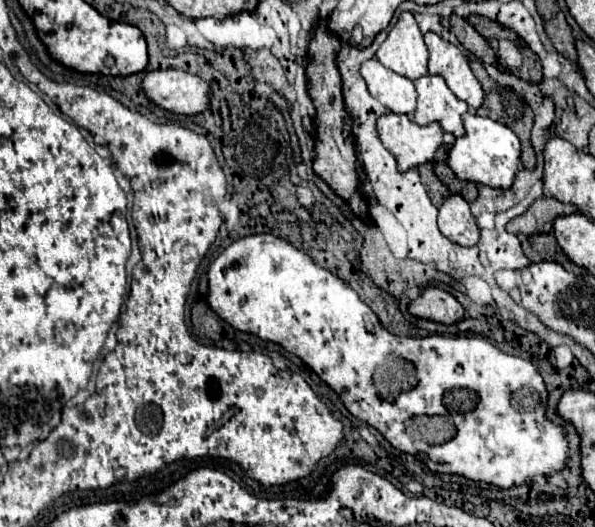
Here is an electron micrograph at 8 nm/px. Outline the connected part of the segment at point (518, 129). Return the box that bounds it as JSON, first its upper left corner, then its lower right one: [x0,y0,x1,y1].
[471,59,535,169]

